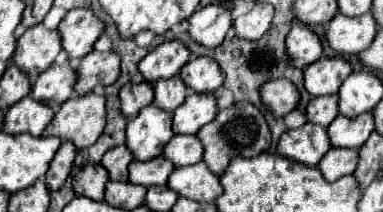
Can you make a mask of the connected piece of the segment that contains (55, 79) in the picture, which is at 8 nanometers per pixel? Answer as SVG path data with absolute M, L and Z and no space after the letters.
M69 61L63 65L53 63L33 83L31 97L57 111L61 103L65 103L73 95L73 87L75 87L75 67Z

